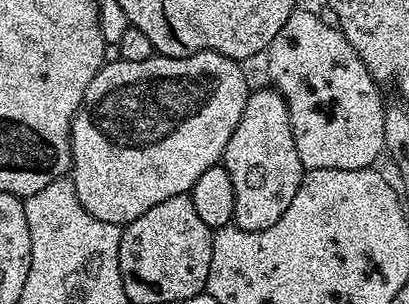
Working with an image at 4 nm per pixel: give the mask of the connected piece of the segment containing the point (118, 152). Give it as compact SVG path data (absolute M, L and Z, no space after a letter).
M199 51L193 55L183 55L182 57L170 57L169 55L153 54L152 58L146 61L126 61L120 59L116 63L105 62L100 72L90 81L90 85L84 94L84 100L76 110L76 116L72 119L72 169L70 178L78 201L91 215L98 217L98 221L110 221L117 225L127 225L132 223L146 209L154 209L158 201L170 201L170 197L188 195L192 187L206 173L206 169L217 166L223 160L226 141L234 137L234 129L238 129L238 121L242 121L242 109L246 109L246 101L250 94L248 79L244 76L244 71L239 62L230 57L226 57L217 51Z

